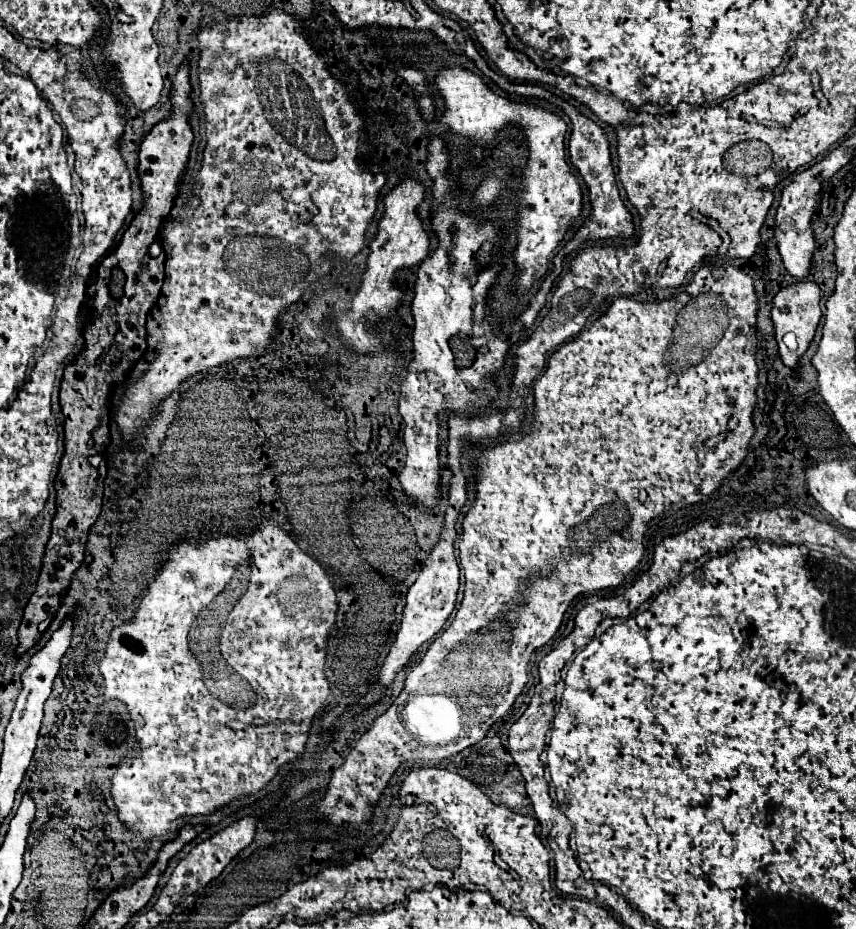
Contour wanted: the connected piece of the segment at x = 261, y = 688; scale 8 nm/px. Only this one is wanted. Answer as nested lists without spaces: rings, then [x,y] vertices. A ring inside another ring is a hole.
[[[266,516],[258,530],[252,534],[218,534],[208,536],[202,542],[180,542],[168,550],[168,558],[160,574],[148,582],[146,594],[142,596],[136,614],[116,626],[110,634],[108,648],[98,668],[104,676],[104,700],[120,700],[128,708],[127,724],[136,726],[136,744],[132,752],[118,764],[110,786],[114,804],[118,808],[118,820],[132,832],[138,832],[140,838],[150,846],[158,836],[168,834],[170,822],[182,816],[204,816],[214,814],[220,808],[228,806],[232,800],[240,800],[248,794],[260,792],[276,774],[278,768],[290,760],[296,760],[304,754],[312,720],[322,712],[326,696],[330,694],[330,682],[324,676],[326,662],[326,642],[336,622],[336,590],[326,570],[318,560],[312,560],[298,544],[290,538],[286,530],[276,522],[274,516]]]

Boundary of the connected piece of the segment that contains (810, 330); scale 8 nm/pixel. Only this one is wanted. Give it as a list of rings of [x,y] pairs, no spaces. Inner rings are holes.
[[[798,282],[798,284],[792,284],[788,288],[782,288],[776,296],[774,296],[774,308],[772,308],[772,322],[774,322],[774,328],[776,328],[776,340],[778,340],[778,352],[780,352],[780,358],[782,362],[792,368],[796,374],[798,374],[798,366],[800,366],[800,358],[802,354],[808,350],[814,334],[816,334],[816,328],[818,328],[818,322],[820,322],[820,290],[814,282]],[[784,332],[794,332],[796,338],[798,338],[798,350],[796,352],[790,352],[786,348],[786,344],[782,342],[782,336]]]

